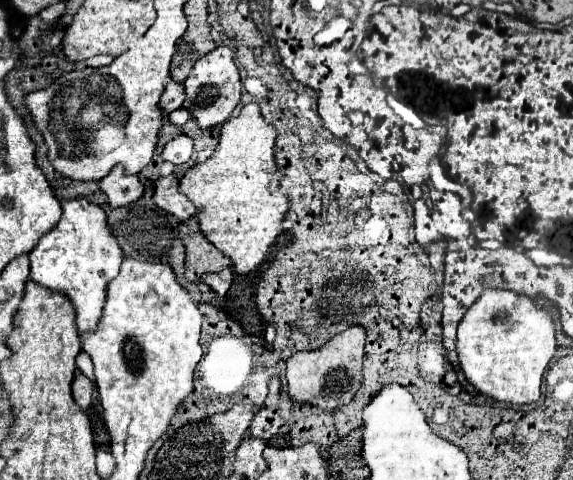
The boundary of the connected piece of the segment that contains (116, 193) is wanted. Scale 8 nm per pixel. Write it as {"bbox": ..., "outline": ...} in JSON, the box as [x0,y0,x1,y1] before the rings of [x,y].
{"bbox":[98,166,144,208],"outline":[[[114,166],[110,174],[98,184],[100,184],[100,190],[106,194],[108,204],[112,208],[126,206],[138,200],[144,192],[144,184],[138,180],[138,176],[124,176],[122,166]]]}

